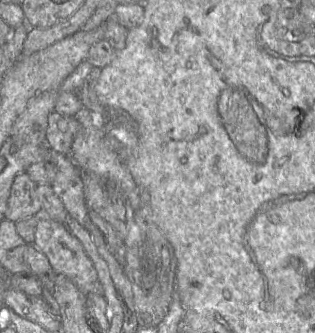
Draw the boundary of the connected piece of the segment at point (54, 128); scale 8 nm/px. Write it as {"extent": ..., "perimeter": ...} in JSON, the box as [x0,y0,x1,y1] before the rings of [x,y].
{"extent":[46,110,81,156],"perimeter":[[[54,110],[48,116],[46,138],[52,149],[70,156],[73,141],[80,129],[81,124],[74,116]]]}

